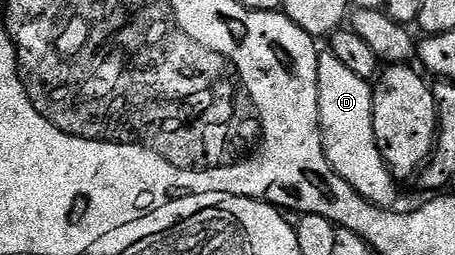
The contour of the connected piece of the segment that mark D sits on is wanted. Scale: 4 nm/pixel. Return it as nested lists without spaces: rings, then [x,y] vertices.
[[[329,54],[318,57],[318,116],[326,157],[347,184],[379,208],[393,209],[398,198],[398,182],[386,169],[372,129],[373,87],[361,80],[340,58]]]

